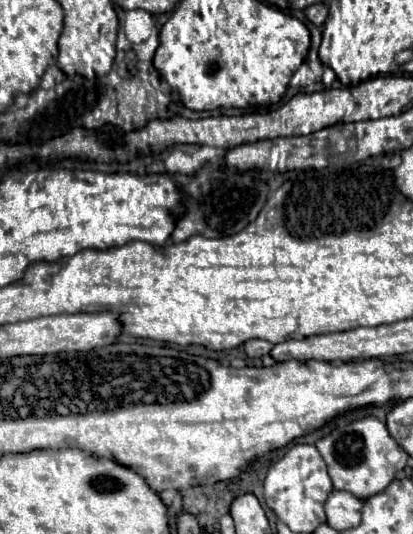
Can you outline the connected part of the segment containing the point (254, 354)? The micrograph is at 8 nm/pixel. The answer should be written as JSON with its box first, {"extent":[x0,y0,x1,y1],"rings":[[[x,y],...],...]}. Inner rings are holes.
{"extent":[245,339,271,359],"rings":[[[251,339],[245,343],[245,353],[249,359],[261,359],[265,355],[271,353],[271,343],[269,341],[263,341],[263,339]]]}

